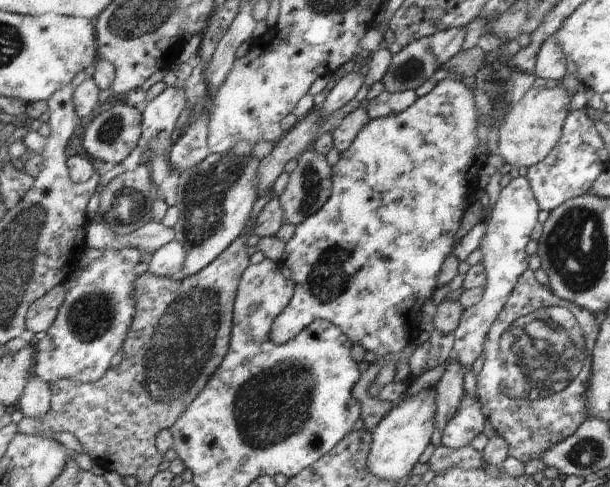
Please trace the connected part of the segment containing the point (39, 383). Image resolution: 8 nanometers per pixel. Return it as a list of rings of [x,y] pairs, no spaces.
[[[32,374],[28,380],[28,388],[24,388],[24,396],[20,396],[20,404],[16,406],[28,418],[44,418],[52,406],[52,386],[44,382],[40,376]]]

